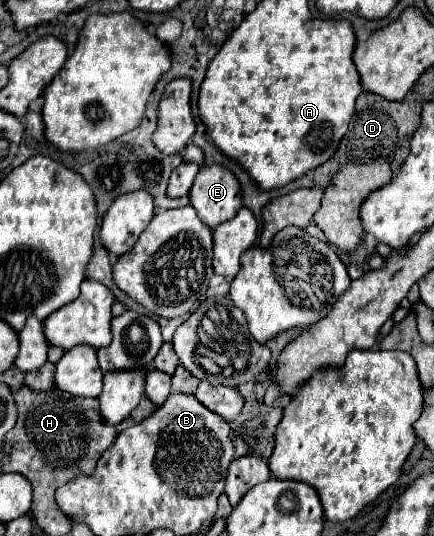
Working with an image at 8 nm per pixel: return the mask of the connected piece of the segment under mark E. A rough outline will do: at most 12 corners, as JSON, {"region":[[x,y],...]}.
{"region":[[206,165],[190,205],[214,229],[242,207],[228,167]]}

